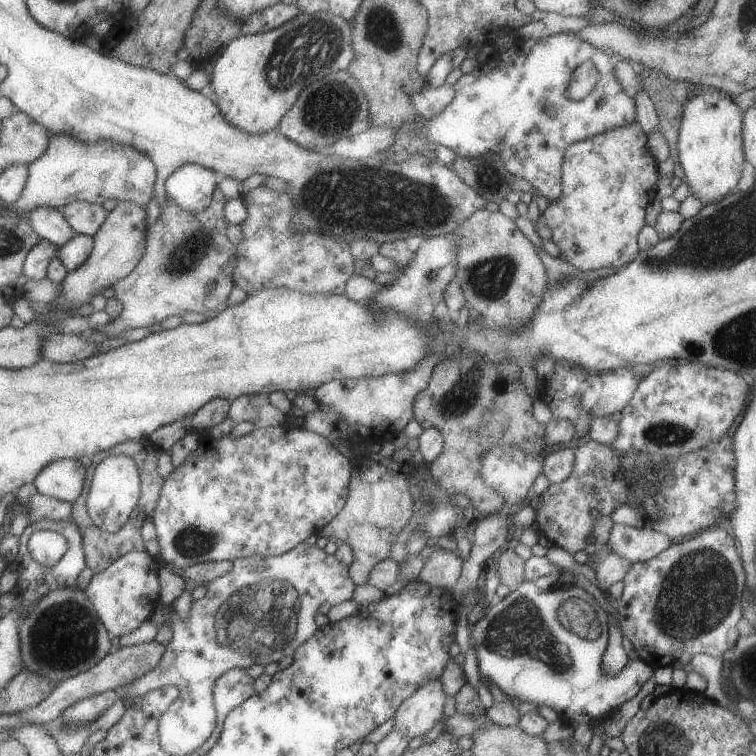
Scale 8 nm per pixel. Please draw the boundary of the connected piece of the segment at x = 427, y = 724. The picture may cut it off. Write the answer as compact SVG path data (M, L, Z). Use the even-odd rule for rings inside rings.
M438 680L427 682L401 705L394 718L394 728L399 728L409 736L423 736L437 723L446 701L443 687Z

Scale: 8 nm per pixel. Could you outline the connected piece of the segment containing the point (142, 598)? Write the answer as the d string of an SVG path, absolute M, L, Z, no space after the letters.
M135 551L116 560L107 570L95 573L85 591L113 636L135 632L162 605L159 561L149 551Z

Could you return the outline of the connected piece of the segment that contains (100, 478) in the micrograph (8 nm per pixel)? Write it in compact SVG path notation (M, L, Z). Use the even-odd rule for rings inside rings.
M113 455L106 458L95 471L92 489L88 498L88 511L93 522L104 531L117 533L137 508L142 496L142 478L135 458Z

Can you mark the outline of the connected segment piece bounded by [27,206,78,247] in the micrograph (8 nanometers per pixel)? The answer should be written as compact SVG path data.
M39 206L27 216L42 238L51 240L55 245L65 246L77 236L78 232L69 224L62 209Z

